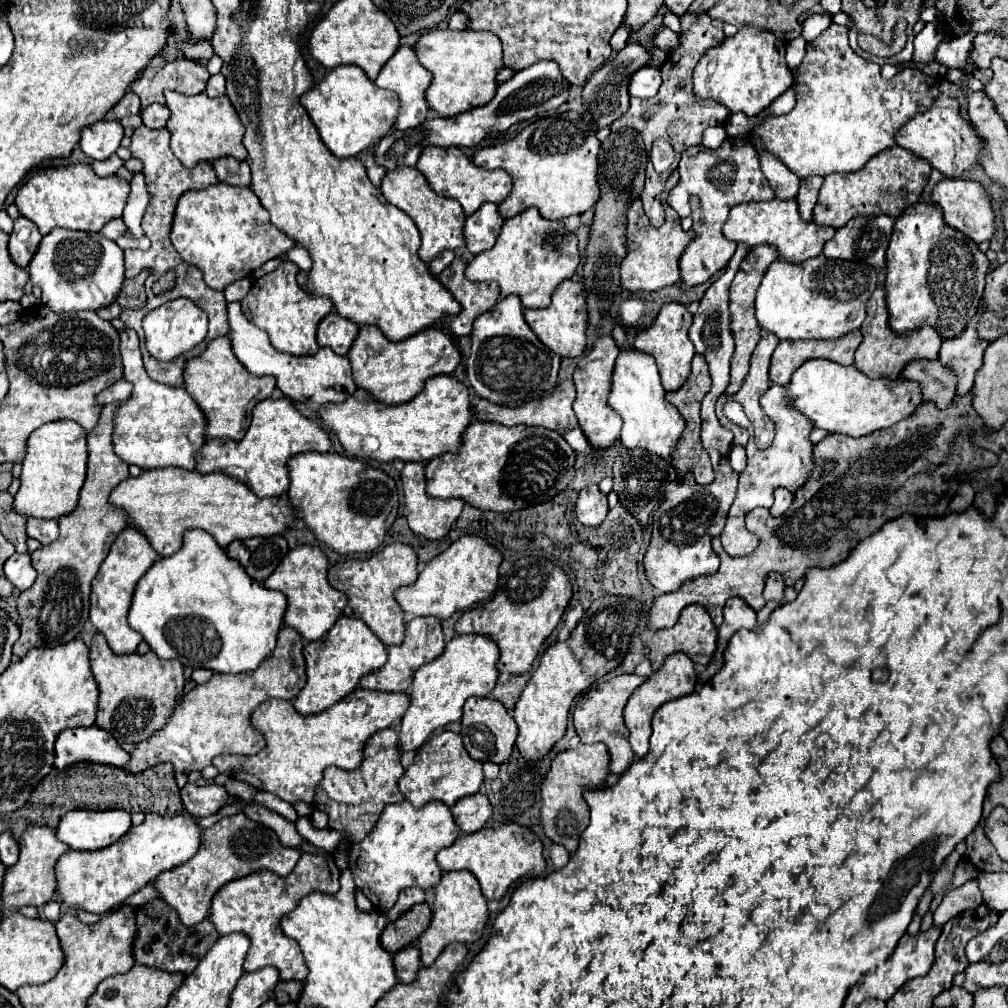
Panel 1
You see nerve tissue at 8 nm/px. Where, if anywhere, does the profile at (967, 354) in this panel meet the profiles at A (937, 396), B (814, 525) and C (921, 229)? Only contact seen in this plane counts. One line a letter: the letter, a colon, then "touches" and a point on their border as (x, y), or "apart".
A: touches (953, 370)
B: touches (963, 393)
C: touches (966, 323)

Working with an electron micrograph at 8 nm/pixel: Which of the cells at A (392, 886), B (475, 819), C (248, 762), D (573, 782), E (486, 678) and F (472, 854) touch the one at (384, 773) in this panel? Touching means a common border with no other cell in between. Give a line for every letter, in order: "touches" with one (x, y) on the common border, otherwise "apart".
A: touches (377, 821)
B: apart
C: touches (347, 769)
D: apart
E: touches (398, 744)
F: apart

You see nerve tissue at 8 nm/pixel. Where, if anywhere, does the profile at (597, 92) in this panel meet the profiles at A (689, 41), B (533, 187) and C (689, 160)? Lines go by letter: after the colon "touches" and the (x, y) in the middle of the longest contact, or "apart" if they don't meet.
A: touches (623, 113)
B: touches (594, 122)
C: apart

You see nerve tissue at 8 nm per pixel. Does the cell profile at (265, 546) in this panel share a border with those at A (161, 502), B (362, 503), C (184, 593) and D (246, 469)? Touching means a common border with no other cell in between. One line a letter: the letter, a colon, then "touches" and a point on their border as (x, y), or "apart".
A: touches (253, 536)
B: apart
C: touches (242, 567)
D: apart

